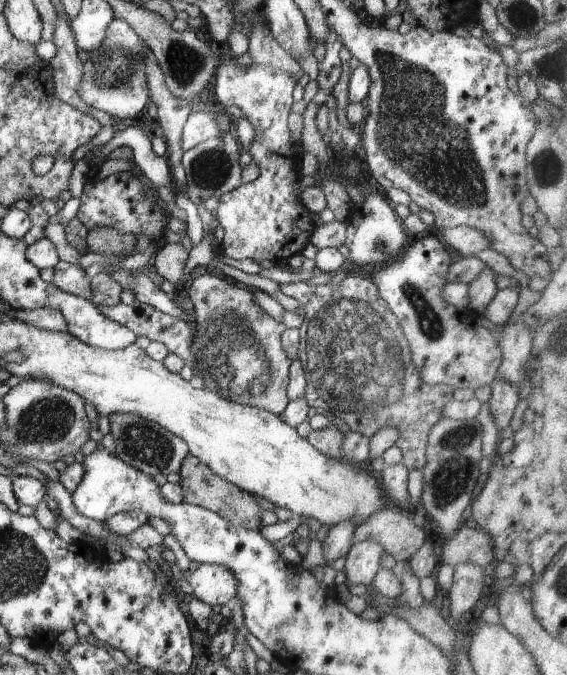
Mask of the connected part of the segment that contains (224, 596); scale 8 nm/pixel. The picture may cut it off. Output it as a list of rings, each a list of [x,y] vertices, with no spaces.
[[[199,563],[191,567],[188,578],[190,594],[211,607],[236,599],[238,580],[226,566]]]

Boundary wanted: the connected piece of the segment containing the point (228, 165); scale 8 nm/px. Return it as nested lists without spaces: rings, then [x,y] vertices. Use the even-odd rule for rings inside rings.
[[[237,137],[232,138],[230,146],[216,146],[216,150],[190,150],[182,154],[182,166],[186,172],[186,186],[179,186],[178,192],[182,192],[197,207],[203,204],[211,196],[220,198],[223,194],[238,188],[242,182],[242,167],[238,158],[242,153]]]

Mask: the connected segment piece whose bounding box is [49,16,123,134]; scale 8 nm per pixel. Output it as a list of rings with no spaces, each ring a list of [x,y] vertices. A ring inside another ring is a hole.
[[[58,16],[54,27],[54,40],[52,42],[58,48],[58,53],[49,60],[50,66],[54,68],[54,82],[56,96],[67,105],[73,106],[76,110],[85,115],[90,114],[94,120],[100,122],[102,128],[112,128],[114,134],[123,125],[110,114],[102,114],[96,108],[92,108],[80,98],[78,86],[83,75],[83,63],[78,59],[78,47],[68,20]]]

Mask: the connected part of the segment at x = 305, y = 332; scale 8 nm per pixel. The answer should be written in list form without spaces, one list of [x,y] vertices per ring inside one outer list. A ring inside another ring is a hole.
[[[357,272],[347,274],[341,283],[314,285],[302,281],[280,283],[279,288],[282,294],[298,300],[305,312],[302,327],[299,329],[302,336],[298,344],[298,356],[302,363],[302,372],[306,373],[308,381],[304,396],[306,404],[310,408],[318,408],[318,412],[325,412],[330,416],[336,414],[348,424],[350,431],[358,432],[362,436],[372,437],[380,428],[386,426],[396,428],[400,438],[395,445],[403,452],[401,463],[409,471],[423,469],[427,461],[426,446],[430,430],[442,418],[444,406],[453,400],[455,388],[422,382],[416,366],[412,364],[406,336],[394,314],[390,312],[388,304],[380,298],[376,284],[372,284],[367,274]]]

